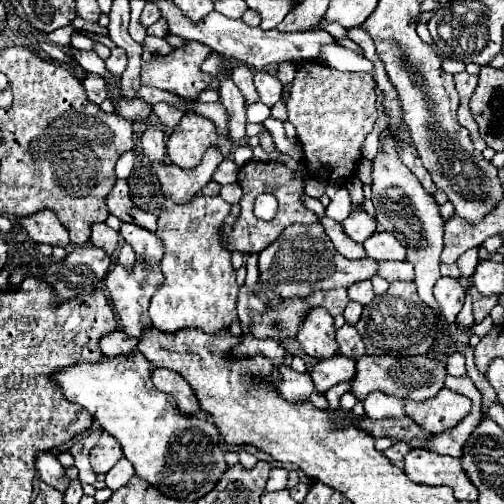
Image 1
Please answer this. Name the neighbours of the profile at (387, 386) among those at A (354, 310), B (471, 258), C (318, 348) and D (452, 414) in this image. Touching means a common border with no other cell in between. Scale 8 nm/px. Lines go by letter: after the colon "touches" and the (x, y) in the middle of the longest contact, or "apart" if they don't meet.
A: apart
B: apart
C: apart
D: touches (425, 398)

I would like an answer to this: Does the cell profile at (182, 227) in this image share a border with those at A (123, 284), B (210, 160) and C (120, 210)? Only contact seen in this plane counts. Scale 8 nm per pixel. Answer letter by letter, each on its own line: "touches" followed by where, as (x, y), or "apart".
A: touches (161, 273)
B: touches (179, 202)
C: touches (156, 222)

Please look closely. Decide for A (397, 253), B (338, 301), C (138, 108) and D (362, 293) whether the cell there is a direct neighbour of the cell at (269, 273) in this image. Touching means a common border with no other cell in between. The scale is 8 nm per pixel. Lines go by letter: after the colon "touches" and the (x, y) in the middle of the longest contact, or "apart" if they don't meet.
A: touches (371, 258)
B: touches (326, 289)
C: apart
D: touches (357, 281)

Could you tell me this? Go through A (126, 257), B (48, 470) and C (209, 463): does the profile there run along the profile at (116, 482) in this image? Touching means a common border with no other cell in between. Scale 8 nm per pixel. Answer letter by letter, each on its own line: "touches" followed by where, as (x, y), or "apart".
A: apart
B: apart
C: touches (131, 463)

